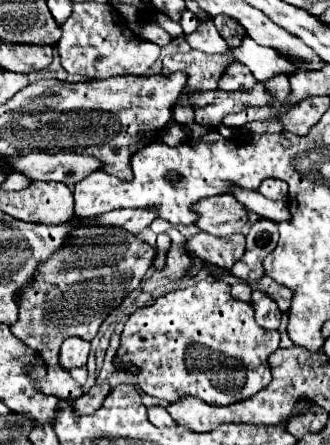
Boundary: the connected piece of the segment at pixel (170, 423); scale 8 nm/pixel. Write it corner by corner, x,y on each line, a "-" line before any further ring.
162,405
150,407
150,409
148,409
148,419
150,419
152,425
159,429
179,426

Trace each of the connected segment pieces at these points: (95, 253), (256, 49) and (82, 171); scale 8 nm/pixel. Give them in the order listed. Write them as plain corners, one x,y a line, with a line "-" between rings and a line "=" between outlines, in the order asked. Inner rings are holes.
146,243
87,245
87,249
60,249
36,269
32,283
16,293
18,321
10,325
10,331
44,359
46,377
36,381
36,389
40,393
54,395
58,399
78,399
82,395
82,387
70,377
70,373
56,373
56,353
60,343
68,337
92,341
108,313
140,285
144,277
140,271
144,269
144,263
140,265
140,258
153,264
158,254
157,248
=
250,37
244,39
240,49
232,49
232,55
244,65
248,65
248,69
258,81
266,81
276,75
292,75
296,71
296,67
290,65
286,57
280,57
278,53
272,53
272,49
256,45
256,41
252,41
=
32,151
8,161
12,171
22,171
34,181
60,181
70,189
94,171
100,171
104,163
92,155
72,151

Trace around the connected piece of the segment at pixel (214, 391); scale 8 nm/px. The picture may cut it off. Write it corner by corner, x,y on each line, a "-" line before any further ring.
198,281
188,285
186,289
166,293
158,297
152,305
136,309
124,325
120,349
116,355
116,365
120,373
132,375
126,369
126,363
132,361
140,367
136,375
138,387
164,401
174,403
184,397
198,397
208,405
232,405
256,395
260,389
268,385
270,363
268,355
278,349
280,333
262,329
254,321
254,309
250,303
242,303
230,297
230,285
224,281

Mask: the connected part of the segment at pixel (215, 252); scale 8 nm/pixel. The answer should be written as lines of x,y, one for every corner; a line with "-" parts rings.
200,231
186,243
186,251
196,253
206,263
230,269
244,253
244,235
232,235
228,239
220,239

